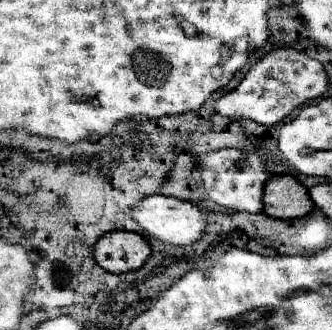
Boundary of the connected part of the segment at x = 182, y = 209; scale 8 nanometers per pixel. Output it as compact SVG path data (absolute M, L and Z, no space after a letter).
M151 195L141 199L133 209L133 219L143 227L147 235L177 247L193 245L205 235L205 227L207 227L207 217L197 205L189 201L181 201L177 197L165 197L165 195Z

